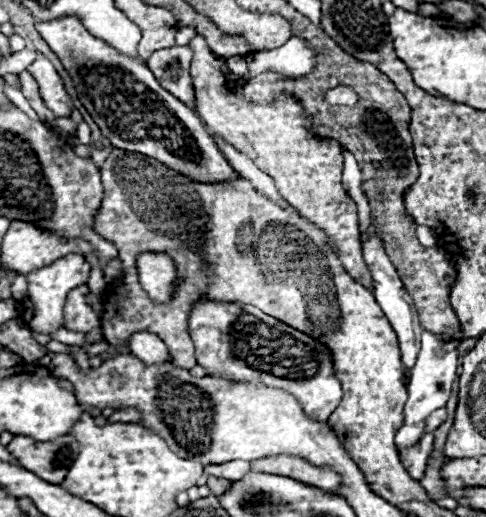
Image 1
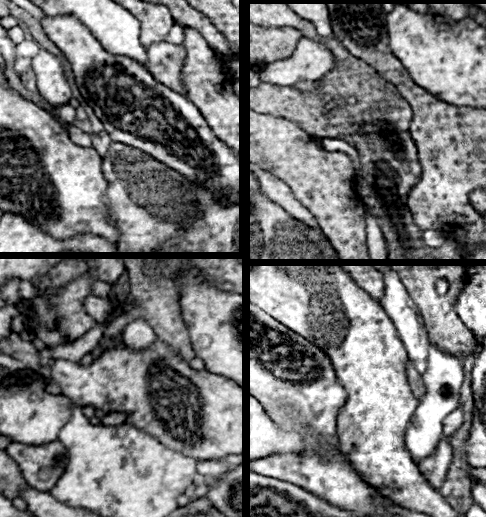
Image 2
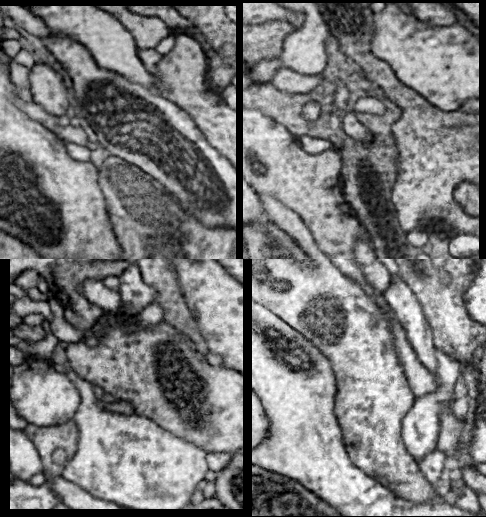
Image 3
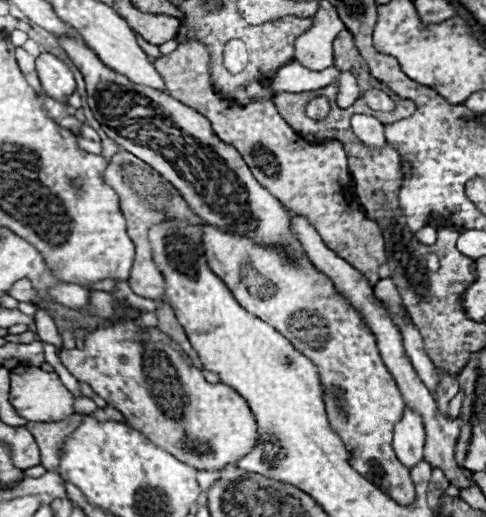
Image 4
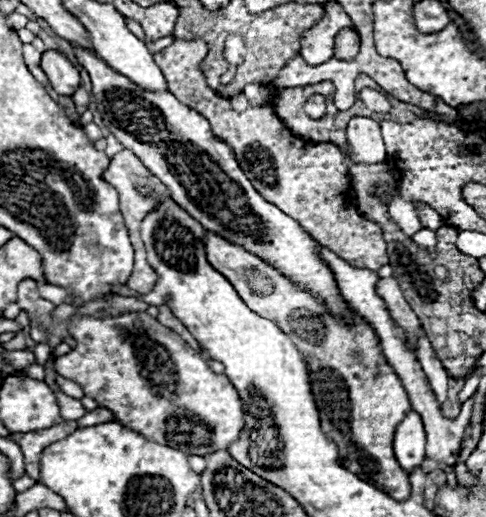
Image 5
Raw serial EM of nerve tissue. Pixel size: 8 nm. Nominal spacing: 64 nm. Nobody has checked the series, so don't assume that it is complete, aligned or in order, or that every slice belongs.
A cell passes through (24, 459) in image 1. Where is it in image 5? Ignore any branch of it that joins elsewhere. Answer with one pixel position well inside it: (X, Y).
(32, 443)

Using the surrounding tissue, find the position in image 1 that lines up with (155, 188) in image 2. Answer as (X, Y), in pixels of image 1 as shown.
(155, 195)

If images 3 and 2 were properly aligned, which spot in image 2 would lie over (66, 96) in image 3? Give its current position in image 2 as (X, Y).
(72, 83)

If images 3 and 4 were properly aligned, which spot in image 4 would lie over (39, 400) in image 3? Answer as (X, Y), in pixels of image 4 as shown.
(35, 400)

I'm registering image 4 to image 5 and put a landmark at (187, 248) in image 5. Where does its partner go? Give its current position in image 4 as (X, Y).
(193, 250)

